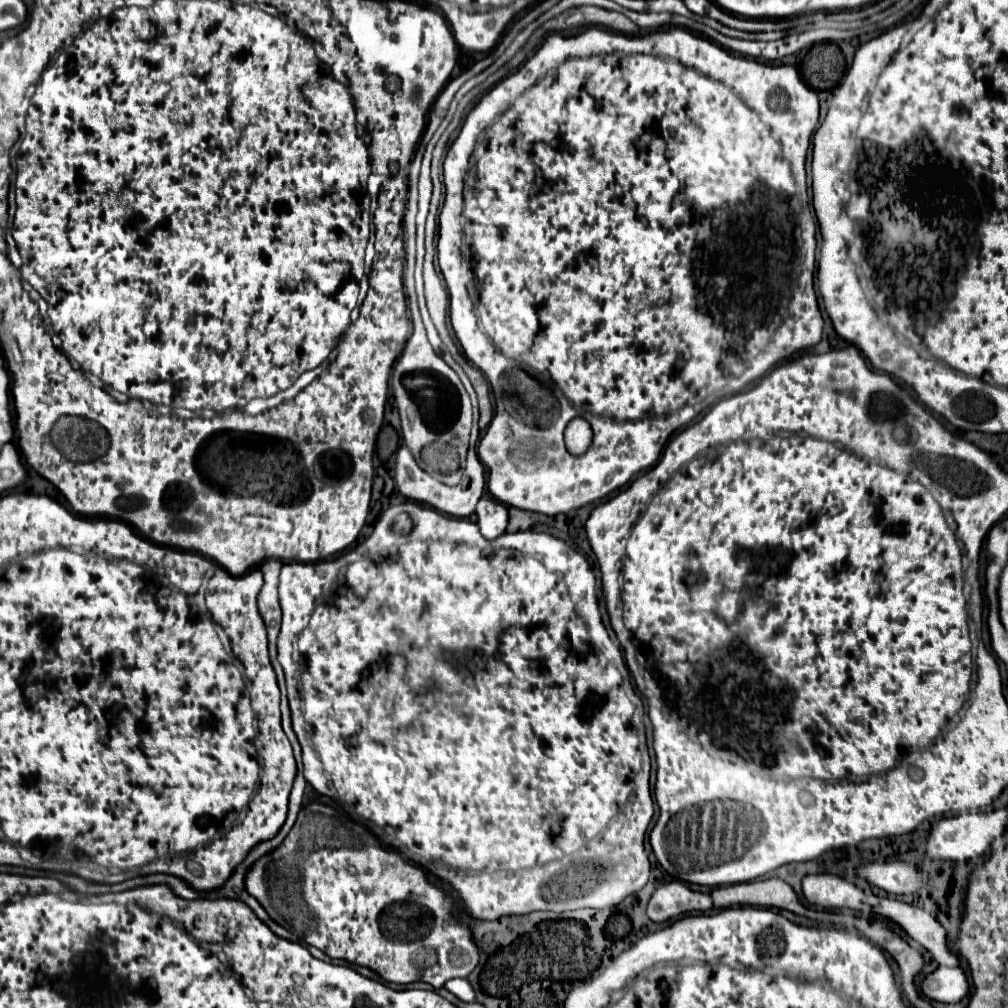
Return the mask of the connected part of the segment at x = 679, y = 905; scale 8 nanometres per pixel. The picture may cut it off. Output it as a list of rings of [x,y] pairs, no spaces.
[[[672,881],[660,885],[654,891],[648,903],[648,917],[656,923],[662,923],[688,911],[708,911],[708,909],[712,909],[712,897],[708,893],[692,891],[684,883]]]

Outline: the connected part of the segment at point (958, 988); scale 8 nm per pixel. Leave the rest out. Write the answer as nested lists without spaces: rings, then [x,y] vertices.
[[[938,967],[922,981],[922,991],[930,999],[942,1003],[958,1003],[968,995],[970,985],[962,967]]]

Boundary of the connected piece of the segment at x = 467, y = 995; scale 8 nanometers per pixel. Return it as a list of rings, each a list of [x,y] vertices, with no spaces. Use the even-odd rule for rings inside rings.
[[[450,979],[444,987],[446,987],[450,993],[454,993],[456,997],[460,997],[462,1001],[468,1001],[468,1003],[474,1003],[474,1001],[476,1001],[474,989],[472,989],[472,985],[470,985],[468,979]]]

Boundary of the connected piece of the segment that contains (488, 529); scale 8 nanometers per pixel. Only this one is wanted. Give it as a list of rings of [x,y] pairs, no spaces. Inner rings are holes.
[[[480,499],[478,507],[476,507],[476,517],[478,517],[480,531],[488,541],[498,539],[500,535],[506,533],[508,509],[504,503],[500,503],[496,499]]]

